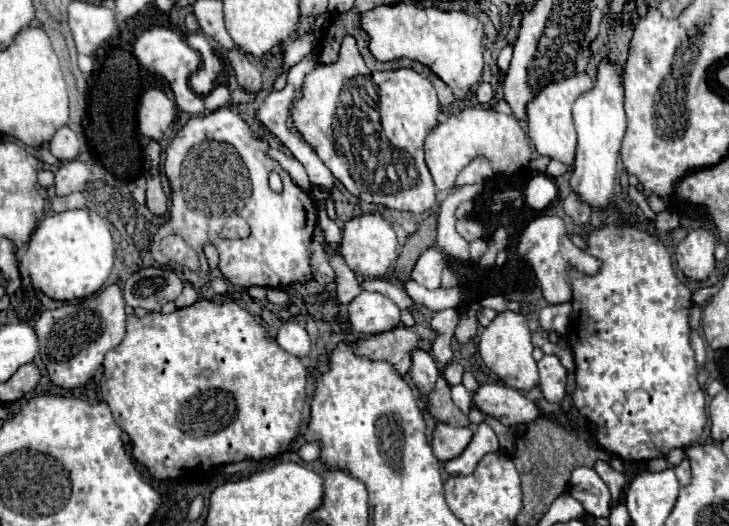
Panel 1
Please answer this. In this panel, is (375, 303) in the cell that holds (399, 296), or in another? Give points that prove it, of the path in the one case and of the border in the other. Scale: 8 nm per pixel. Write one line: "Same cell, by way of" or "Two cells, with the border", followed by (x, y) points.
Two cells, with the border (363, 289), (372, 292), (379, 292), (380, 294), (387, 296), (390, 300), (392, 300), (394, 304), (396, 304), (396, 306), (401, 311)

